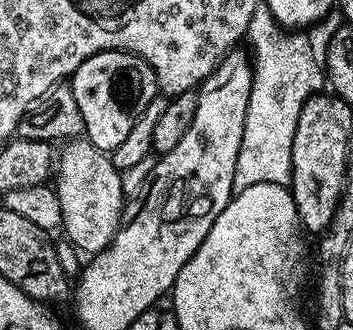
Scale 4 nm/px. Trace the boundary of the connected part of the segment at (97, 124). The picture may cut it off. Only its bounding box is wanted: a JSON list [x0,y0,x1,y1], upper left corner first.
[69,51,160,153]

